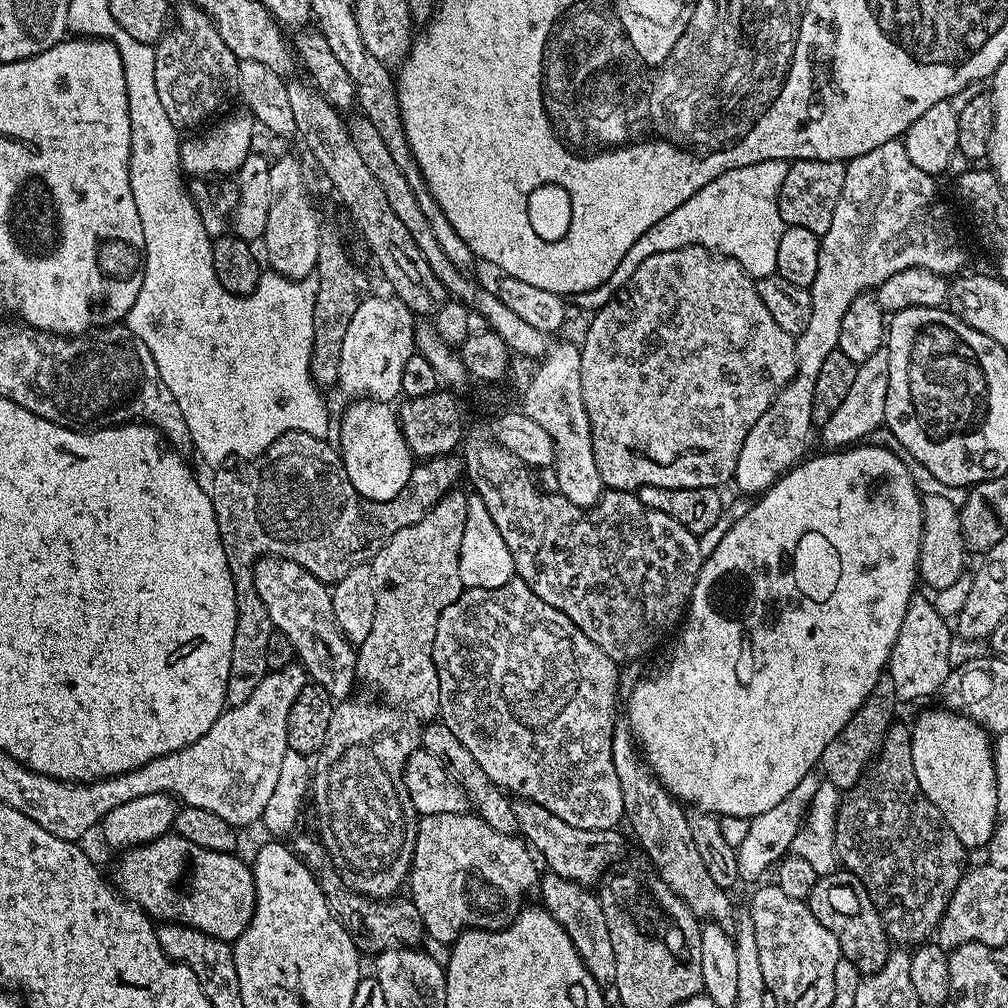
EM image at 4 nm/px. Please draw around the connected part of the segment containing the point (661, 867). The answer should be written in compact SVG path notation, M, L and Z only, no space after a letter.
M617 727L612 736L614 754L614 774L618 774L618 786L622 786L624 820L632 827L638 843L649 856L651 867L657 876L663 878L666 886L686 902L686 906L701 921L727 925L734 916L732 900L727 891L714 882L714 877L706 870L698 846L694 846L694 834L689 813L676 797L669 794L660 779L644 763L642 753L629 729Z

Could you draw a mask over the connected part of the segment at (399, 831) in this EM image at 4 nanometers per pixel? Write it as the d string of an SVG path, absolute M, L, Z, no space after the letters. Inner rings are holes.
M460 490L449 492L420 522L394 534L371 560L376 587L374 627L370 629L366 642L358 645L356 675L370 687L377 688L393 705L371 704L368 700L355 704L352 698L339 701L332 709L326 743L314 760L310 800L316 803L316 820L320 823L318 839L344 881L363 896L395 897L403 884L405 887L412 870L418 814L410 802L403 777L408 757L418 744L414 732L412 736L411 720L435 721L440 710L440 683L432 647L442 610L453 604L462 591L458 562L467 509L468 496L465 493L460 493ZM344 796L348 800L356 799L357 804L347 804Z

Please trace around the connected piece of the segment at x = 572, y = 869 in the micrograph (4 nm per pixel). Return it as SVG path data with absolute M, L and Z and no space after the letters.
M521 799L519 803L515 805L517 831L533 851L542 856L546 864L544 866L568 881L578 882L584 887L595 887L608 870L606 868L610 860L619 854L624 844L620 830L582 830L567 824L556 814L550 814L546 806L538 806L534 801L526 799Z

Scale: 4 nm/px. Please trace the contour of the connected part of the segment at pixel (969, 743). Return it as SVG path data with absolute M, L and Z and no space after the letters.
M951 710L939 711L924 712L911 725L914 774L922 794L938 806L942 818L946 818L946 826L954 830L954 838L962 842L964 849L987 849L998 823L993 741L969 716Z

